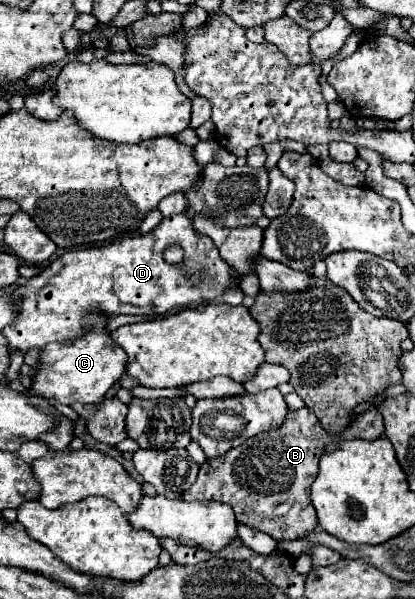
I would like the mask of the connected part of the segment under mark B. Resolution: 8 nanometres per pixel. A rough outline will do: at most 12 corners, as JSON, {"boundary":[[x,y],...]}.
{"boundary":[[288,410],[200,466],[186,502],[224,502],[276,542],[318,526],[310,486],[332,442],[376,440],[362,412],[338,436]]}

